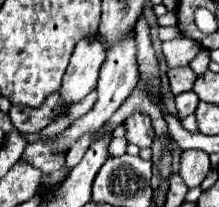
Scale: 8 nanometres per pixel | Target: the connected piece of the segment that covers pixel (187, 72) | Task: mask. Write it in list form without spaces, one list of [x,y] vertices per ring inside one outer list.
[[[183,67],[183,69],[167,69],[167,77],[169,77],[169,87],[171,87],[171,93],[173,95],[179,95],[179,93],[185,93],[187,89],[193,87],[197,75],[191,67]]]

